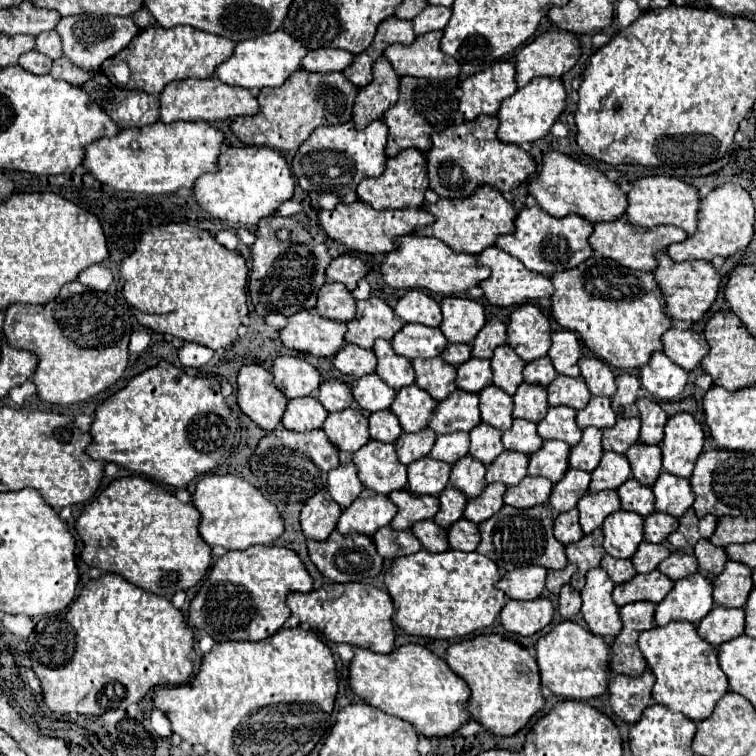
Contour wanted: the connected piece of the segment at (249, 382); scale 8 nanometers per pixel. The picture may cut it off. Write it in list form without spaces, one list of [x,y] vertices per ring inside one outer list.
[[[246,365],[238,373],[238,405],[262,429],[274,431],[288,399],[274,385],[274,377],[260,365]]]

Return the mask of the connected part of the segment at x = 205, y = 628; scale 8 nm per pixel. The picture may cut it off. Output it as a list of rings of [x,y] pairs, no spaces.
[[[254,545],[244,551],[228,551],[222,555],[206,579],[200,583],[198,595],[190,603],[190,625],[196,627],[200,633],[208,633],[216,641],[262,641],[266,637],[272,637],[278,633],[286,619],[290,617],[290,609],[286,605],[288,593],[310,593],[314,589],[314,579],[306,571],[300,557],[286,549],[276,545]]]

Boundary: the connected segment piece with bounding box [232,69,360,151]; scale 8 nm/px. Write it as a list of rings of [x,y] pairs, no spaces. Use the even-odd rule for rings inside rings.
[[[300,69],[288,77],[282,87],[262,89],[258,95],[260,113],[234,119],[232,131],[246,145],[262,145],[276,151],[298,149],[316,127],[348,123],[352,119],[352,107],[358,89],[360,87],[350,83],[342,73],[310,73]]]

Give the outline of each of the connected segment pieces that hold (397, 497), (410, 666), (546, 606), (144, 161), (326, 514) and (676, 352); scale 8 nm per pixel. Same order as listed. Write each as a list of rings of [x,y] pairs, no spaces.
[[[404,489],[404,491],[394,491],[388,497],[398,507],[398,513],[390,523],[390,527],[398,531],[410,529],[416,521],[432,519],[440,509],[440,501],[436,495],[416,495]]]
[[[422,645],[396,647],[388,655],[356,649],[350,663],[350,687],[368,705],[378,707],[392,717],[410,721],[424,737],[452,735],[472,719],[468,711],[470,687],[466,681]]]
[[[548,599],[534,601],[508,601],[500,611],[506,631],[518,635],[534,635],[552,623],[554,607]]]
[[[178,121],[178,123],[152,123],[144,125],[140,129],[122,129],[112,139],[98,139],[86,149],[84,167],[90,175],[94,175],[98,181],[120,189],[120,191],[134,191],[134,193],[176,193],[178,189],[192,189],[196,179],[204,173],[214,173],[218,169],[218,155],[224,145],[224,133],[206,121]]]
[[[322,491],[312,495],[302,507],[300,525],[306,537],[324,541],[336,529],[340,515],[342,515],[342,507],[336,501],[332,501],[328,491]]]
[[[672,327],[670,333],[662,337],[662,341],[664,353],[686,371],[698,369],[702,359],[708,355],[708,343],[704,335],[698,335],[694,331],[680,331]]]

